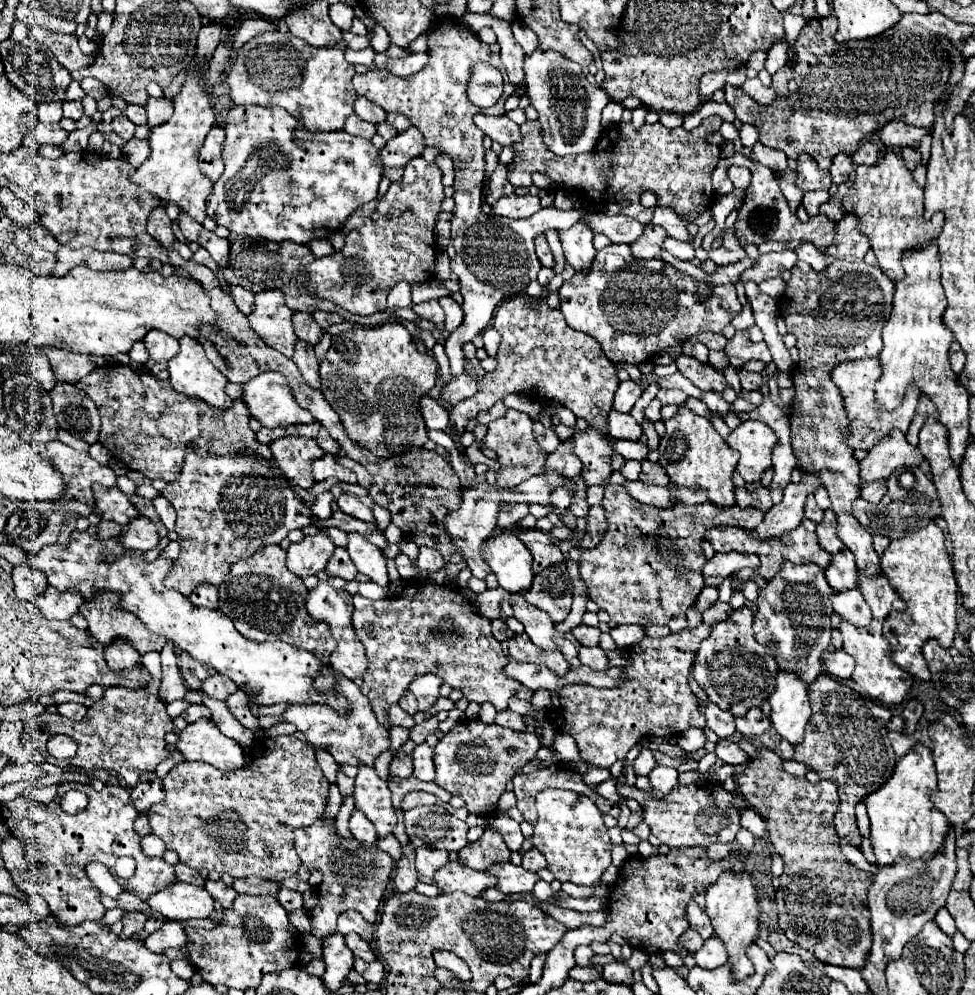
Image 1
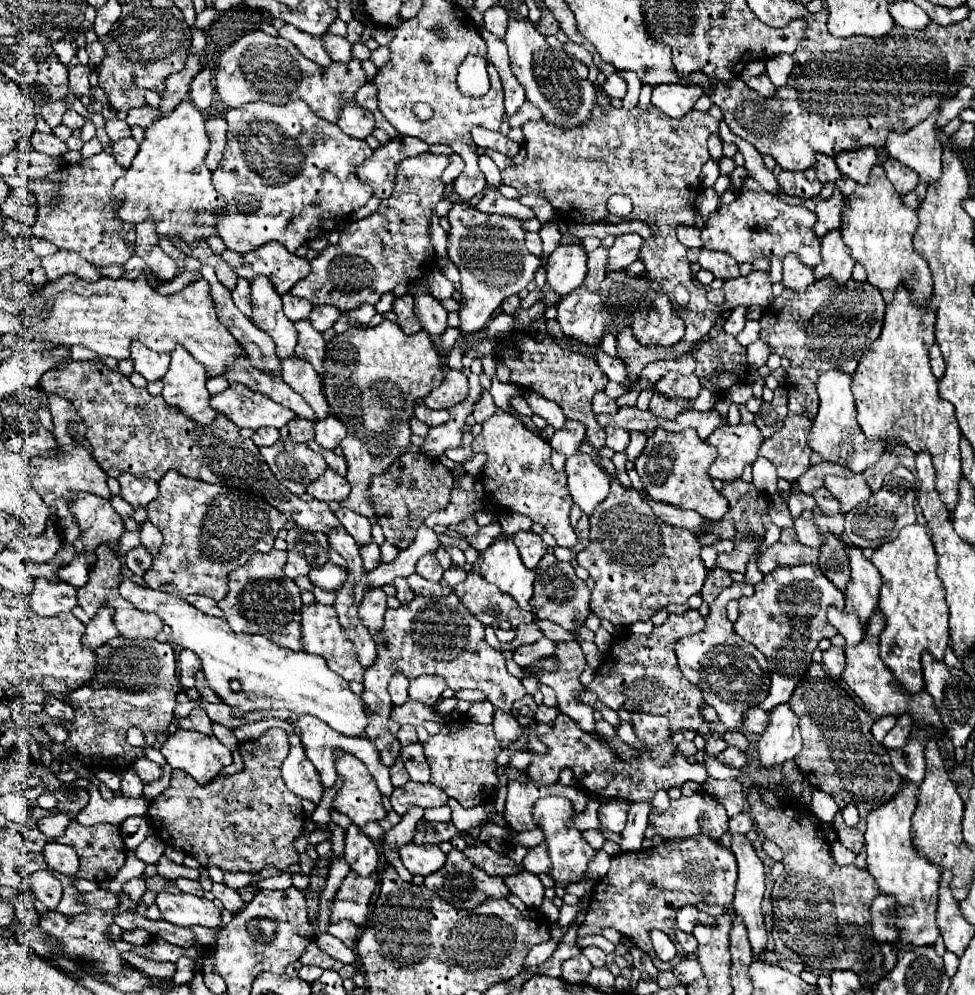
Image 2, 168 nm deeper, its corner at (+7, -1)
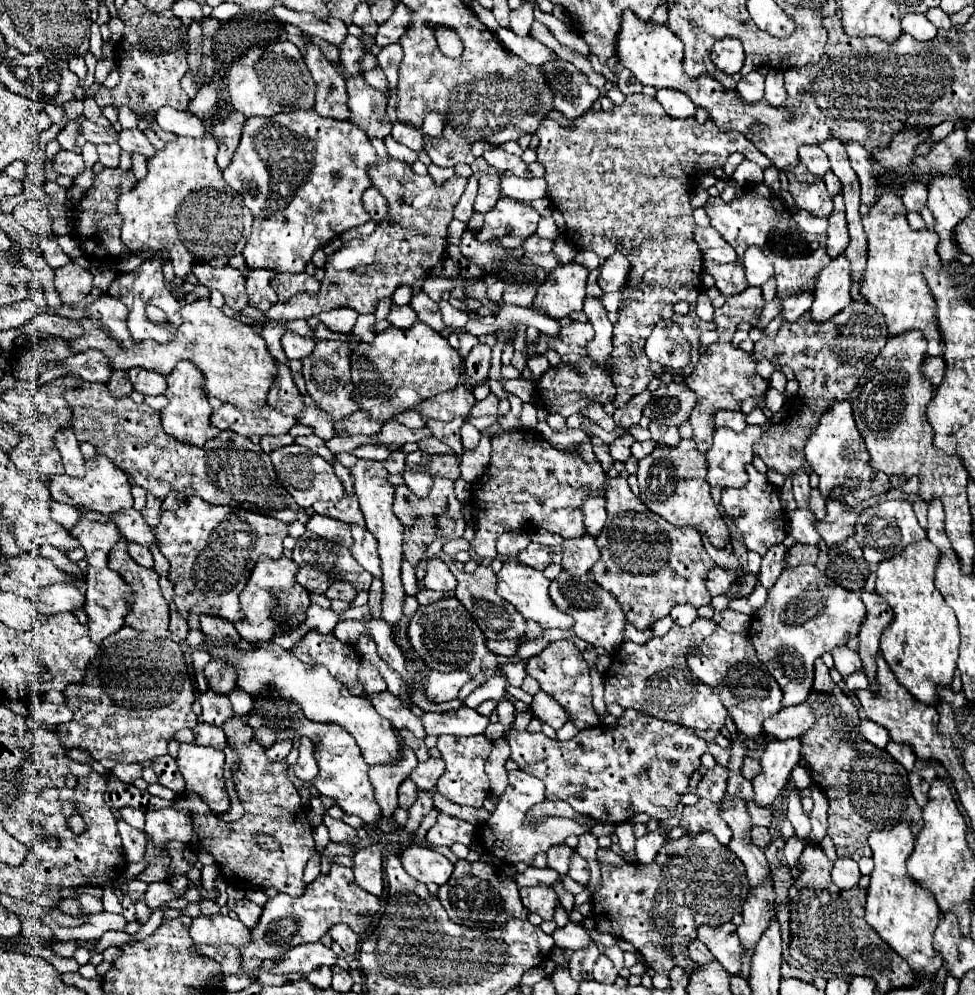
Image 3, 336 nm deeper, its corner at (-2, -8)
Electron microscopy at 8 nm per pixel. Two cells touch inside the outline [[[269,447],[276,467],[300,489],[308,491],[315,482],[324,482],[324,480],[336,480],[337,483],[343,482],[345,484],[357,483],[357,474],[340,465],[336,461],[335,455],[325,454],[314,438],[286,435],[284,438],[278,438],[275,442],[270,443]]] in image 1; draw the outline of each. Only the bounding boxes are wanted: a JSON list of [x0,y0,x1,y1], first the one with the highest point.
[[269,435,325,491],[312,454,357,484]]

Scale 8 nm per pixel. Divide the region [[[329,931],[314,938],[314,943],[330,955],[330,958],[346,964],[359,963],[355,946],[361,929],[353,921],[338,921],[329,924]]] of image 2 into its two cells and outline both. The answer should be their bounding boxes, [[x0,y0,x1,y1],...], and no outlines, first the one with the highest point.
[[329,921,361,948],[314,932,359,964]]

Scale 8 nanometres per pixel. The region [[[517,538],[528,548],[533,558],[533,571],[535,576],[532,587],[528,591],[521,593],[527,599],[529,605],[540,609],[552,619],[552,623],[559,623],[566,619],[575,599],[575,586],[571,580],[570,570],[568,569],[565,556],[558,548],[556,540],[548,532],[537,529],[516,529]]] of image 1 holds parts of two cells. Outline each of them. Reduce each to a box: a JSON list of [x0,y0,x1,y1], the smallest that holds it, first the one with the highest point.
[[516,529,566,574],[521,562,575,623]]

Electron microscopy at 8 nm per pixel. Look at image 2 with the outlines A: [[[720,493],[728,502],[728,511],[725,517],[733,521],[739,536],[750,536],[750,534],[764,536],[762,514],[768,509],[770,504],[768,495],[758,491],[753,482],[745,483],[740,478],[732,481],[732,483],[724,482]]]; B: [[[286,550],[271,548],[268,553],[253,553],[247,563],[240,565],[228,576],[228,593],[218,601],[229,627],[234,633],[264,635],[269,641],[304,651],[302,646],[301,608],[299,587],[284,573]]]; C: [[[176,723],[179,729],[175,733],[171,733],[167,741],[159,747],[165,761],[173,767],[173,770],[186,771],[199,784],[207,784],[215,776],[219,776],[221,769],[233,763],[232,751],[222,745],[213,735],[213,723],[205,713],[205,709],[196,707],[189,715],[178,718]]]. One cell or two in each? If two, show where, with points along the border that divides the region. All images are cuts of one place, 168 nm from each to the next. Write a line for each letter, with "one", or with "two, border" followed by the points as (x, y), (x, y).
A: one
B: one
C: two, border (179, 728), (193, 729), (212, 735)

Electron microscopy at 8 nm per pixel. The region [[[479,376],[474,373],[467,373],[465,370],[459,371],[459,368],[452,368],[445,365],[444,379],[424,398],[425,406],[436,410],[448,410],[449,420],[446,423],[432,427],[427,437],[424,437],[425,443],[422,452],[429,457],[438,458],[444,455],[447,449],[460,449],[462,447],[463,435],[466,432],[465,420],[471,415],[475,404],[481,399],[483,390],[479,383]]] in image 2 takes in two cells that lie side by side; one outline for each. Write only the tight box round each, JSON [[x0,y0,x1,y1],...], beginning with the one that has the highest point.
[[424,365,467,410],[422,373,483,458]]

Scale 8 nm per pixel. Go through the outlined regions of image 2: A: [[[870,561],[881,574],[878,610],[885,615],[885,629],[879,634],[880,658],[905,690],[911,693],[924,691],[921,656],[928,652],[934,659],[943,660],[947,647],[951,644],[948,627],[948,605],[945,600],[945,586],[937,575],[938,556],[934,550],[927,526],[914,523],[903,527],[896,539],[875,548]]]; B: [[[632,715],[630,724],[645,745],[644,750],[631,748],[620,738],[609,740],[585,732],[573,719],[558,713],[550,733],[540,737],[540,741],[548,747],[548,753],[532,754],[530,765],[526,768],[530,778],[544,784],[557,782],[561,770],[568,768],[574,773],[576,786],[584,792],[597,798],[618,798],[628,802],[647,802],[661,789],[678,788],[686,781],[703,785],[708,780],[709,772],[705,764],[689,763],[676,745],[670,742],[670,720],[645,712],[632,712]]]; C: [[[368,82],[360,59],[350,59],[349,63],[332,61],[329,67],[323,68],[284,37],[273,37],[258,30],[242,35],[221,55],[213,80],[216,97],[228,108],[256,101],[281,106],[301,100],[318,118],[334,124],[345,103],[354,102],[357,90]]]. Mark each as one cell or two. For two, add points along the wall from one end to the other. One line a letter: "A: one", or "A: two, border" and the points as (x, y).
A: one
B: one
C: one

